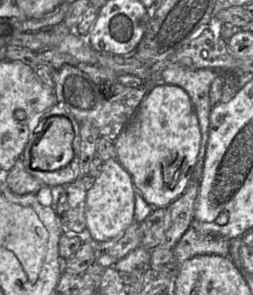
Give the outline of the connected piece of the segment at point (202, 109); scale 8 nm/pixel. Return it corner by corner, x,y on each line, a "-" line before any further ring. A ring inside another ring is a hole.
166,67
161,72
164,84
181,87
190,97
201,131
200,151
194,167
192,181
201,181
209,138
209,118
212,109
209,90
218,72
205,68

